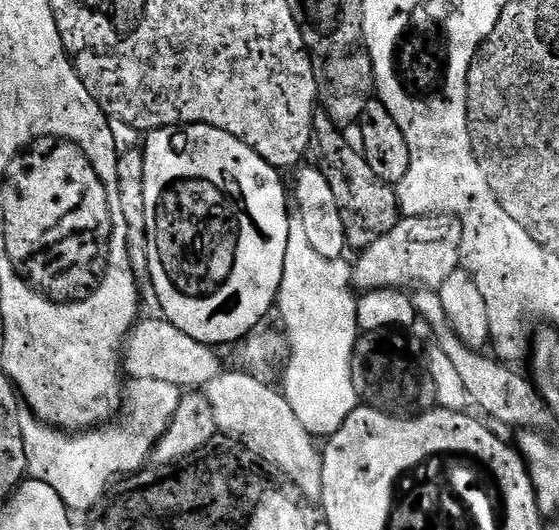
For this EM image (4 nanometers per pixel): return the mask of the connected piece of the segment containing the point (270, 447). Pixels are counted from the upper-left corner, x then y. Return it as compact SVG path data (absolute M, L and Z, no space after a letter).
M222 371L216 379L204 386L205 397L210 399L214 407L217 428L235 437L257 457L268 457L292 479L304 496L319 500L322 496L324 459L315 438L299 422L298 415L290 407L283 392L272 389L263 378L255 374L239 372Z

